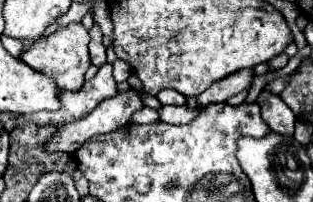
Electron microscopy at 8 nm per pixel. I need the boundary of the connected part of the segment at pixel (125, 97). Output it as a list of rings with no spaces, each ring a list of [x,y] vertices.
[[[135,89],[117,93],[115,97],[99,103],[89,115],[67,123],[59,127],[57,137],[47,143],[47,151],[65,151],[75,153],[85,141],[89,141],[95,135],[115,131],[123,125],[127,125],[135,111],[143,109],[145,103],[141,99],[141,93]]]

